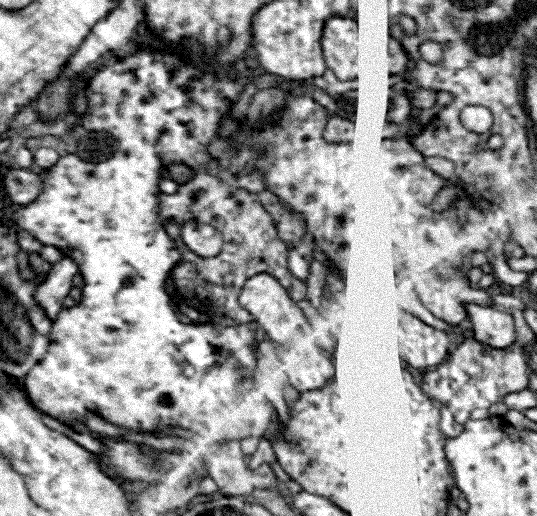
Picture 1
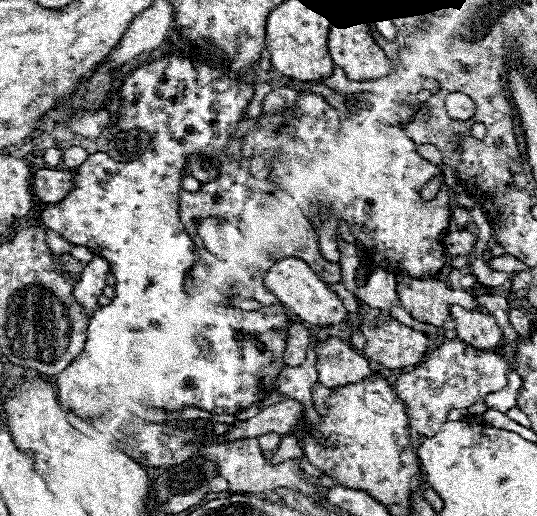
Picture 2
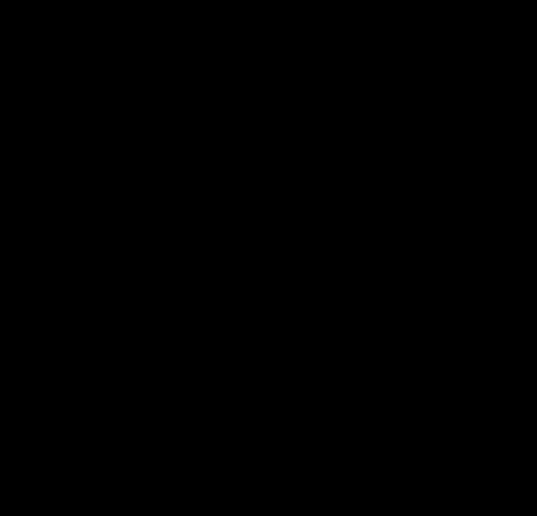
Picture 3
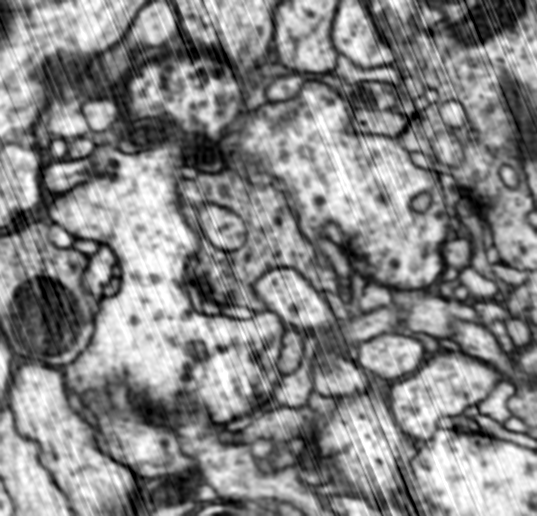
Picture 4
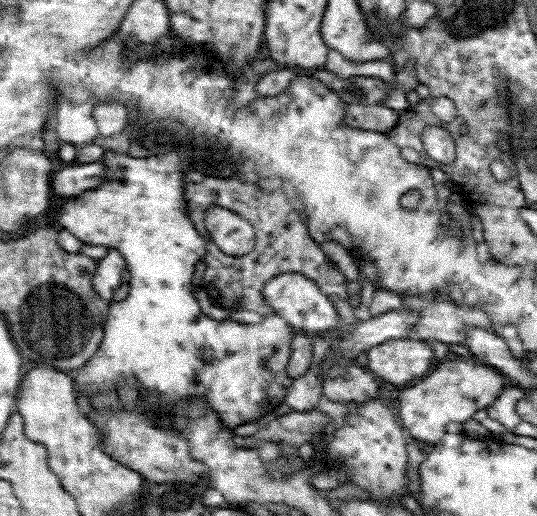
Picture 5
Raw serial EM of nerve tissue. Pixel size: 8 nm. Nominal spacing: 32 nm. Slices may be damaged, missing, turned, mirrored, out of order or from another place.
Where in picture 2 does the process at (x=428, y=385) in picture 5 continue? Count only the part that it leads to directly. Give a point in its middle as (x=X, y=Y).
(x=457, y=376)

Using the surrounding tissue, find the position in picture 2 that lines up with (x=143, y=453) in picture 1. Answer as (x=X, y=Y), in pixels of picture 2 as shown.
(x=167, y=437)

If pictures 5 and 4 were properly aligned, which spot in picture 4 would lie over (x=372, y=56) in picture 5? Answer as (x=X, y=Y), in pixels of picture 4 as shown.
(x=381, y=61)

